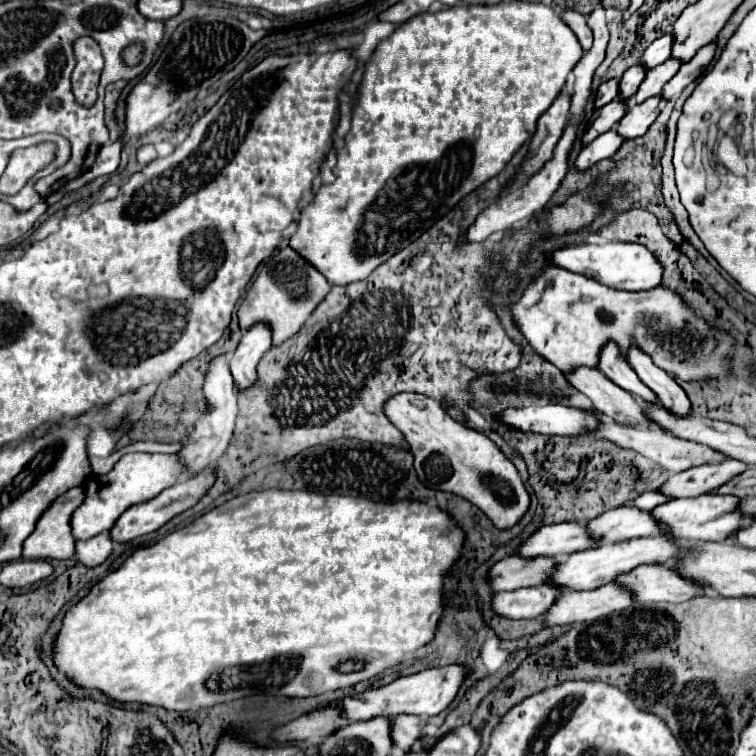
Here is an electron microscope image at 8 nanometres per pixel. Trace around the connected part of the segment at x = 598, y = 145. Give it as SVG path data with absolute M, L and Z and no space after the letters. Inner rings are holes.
M610 128L608 132L594 138L590 144L586 144L582 148L580 156L576 158L576 168L586 170L586 168L590 168L592 164L596 164L596 162L600 162L604 158L610 158L620 148L622 142L624 142L624 138L618 136L616 128Z

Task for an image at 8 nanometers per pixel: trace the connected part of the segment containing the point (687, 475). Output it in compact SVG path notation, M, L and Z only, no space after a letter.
M728 458L726 462L720 462L720 464L706 464L706 466L698 466L698 468L690 468L680 474L674 474L668 478L668 482L660 490L666 496L674 496L674 498L702 496L730 482L730 478L738 476L738 472L744 472L746 468L748 466L744 462Z

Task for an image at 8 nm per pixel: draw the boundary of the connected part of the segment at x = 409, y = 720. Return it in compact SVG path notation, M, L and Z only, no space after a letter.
M400 714L400 716L396 716L396 720L392 724L394 744L398 748L410 752L412 746L422 740L424 728L426 728L426 720L420 718L420 716L412 716L412 714Z

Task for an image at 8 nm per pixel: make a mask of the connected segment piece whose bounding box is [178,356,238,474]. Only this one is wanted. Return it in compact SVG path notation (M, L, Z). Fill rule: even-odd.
M218 356L216 360L212 360L210 368L208 368L208 376L204 382L204 394L208 398L210 410L206 412L206 416L202 420L196 422L196 430L190 434L190 438L184 442L184 450L178 454L188 466L190 466L190 474L198 474L202 472L208 464L214 464L222 458L222 454L226 452L232 434L234 434L234 420L236 420L236 392L234 392L234 380L230 376L228 370L228 356Z

